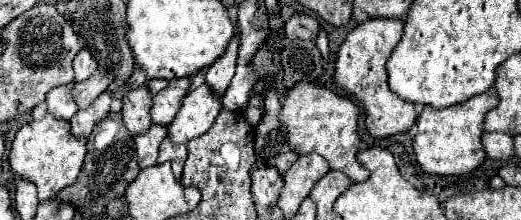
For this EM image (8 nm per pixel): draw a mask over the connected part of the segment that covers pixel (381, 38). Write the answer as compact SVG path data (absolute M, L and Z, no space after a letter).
M373 18L359 24L347 40L339 48L339 56L335 62L335 84L349 94L355 96L357 102L363 104L367 110L367 130L371 136L393 136L397 132L407 132L417 122L417 108L411 102L395 96L387 86L387 60L393 48L399 44L403 36L403 20L389 20L389 18Z

